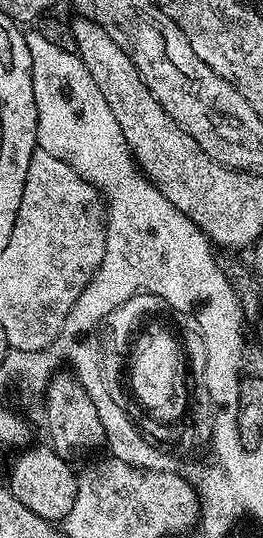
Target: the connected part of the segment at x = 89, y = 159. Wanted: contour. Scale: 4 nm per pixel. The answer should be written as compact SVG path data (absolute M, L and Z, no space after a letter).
M84 65L79 66L78 71L73 71L70 67L63 71L36 69L32 73L30 87L34 90L38 110L38 147L52 153L52 157L60 157L60 161L67 163L77 175L87 179L97 191L102 192L106 204L104 261L100 261L100 269L94 274L92 281L88 281L84 293L80 293L66 324L62 327L61 337L66 344L65 358L74 362L72 367L79 382L86 384L88 381L88 365L92 361L92 353L96 350L91 339L92 331L98 331L98 323L102 323L102 319L126 319L128 315L124 313L124 307L118 307L122 299L135 291L135 288L149 288L158 291L158 294L166 295L178 308L194 308L200 315L196 325L203 334L203 344L209 346L209 382L218 383L220 377L226 377L226 403L238 403L241 379L238 370L242 367L244 316L227 272L222 272L221 265L214 260L215 252L210 240L142 174L138 164L134 162L130 146L124 141L124 133L120 133L116 116L112 114L112 109L108 109L108 101L104 101L104 93L98 95L100 89L96 89L96 81L92 81L92 73L88 73Z

